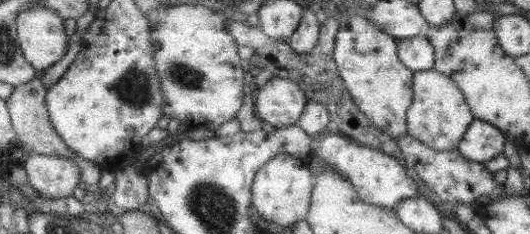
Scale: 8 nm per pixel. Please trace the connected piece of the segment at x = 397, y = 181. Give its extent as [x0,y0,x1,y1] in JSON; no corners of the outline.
[314,133,423,210]

